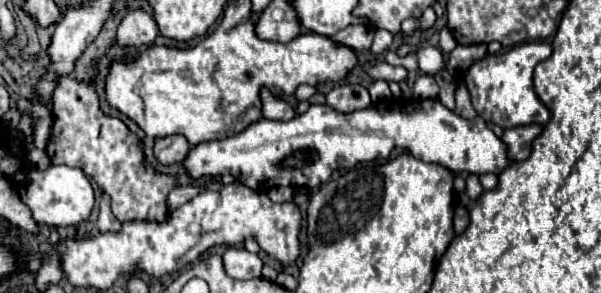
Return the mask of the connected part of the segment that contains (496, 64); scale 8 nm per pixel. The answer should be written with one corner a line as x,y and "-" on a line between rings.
528,42
518,44
502,54
488,54
484,60
474,62
464,72
464,82
472,96
472,104
486,122
494,122
500,128
514,128
524,124
546,124
550,120
550,110
538,100
534,92
534,68
550,56
548,42

